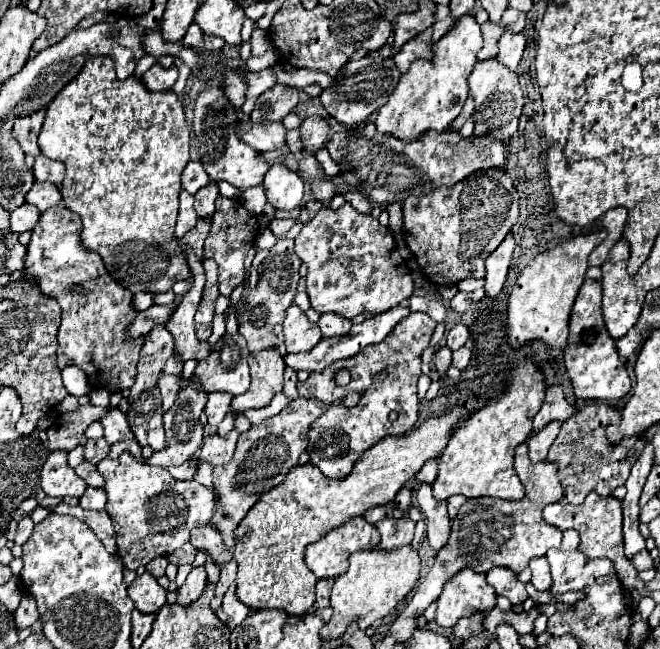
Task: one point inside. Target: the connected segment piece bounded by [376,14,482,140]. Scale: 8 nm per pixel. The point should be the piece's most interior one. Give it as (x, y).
(430, 95)

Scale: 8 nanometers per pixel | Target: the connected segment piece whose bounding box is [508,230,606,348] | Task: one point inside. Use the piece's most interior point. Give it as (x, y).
(540, 305)

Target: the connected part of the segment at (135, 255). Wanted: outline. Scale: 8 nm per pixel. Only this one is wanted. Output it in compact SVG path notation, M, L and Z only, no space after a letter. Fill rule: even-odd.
M88 56L84 62L84 68L78 72L78 76L66 84L62 88L62 92L58 92L54 96L54 100L48 104L46 108L46 120L42 124L40 130L40 138L38 138L38 146L42 150L42 154L50 160L60 160L66 164L66 178L62 180L60 192L64 198L66 208L70 208L72 212L76 212L82 218L82 244L88 250L94 250L96 254L102 256L106 270L110 272L110 276L124 286L130 292L150 292L150 294L158 294L158 292L168 292L172 290L172 286L178 280L186 280L190 276L188 264L184 264L186 256L182 252L182 246L178 242L178 238L174 236L174 224L176 224L176 214L178 214L178 194L180 194L180 174L184 170L184 166L188 164L190 156L188 156L188 126L184 120L184 108L182 108L182 100L178 94L174 94L172 90L166 92L150 92L144 82L140 78L126 78L126 80L118 80L114 67L114 60L110 56Z

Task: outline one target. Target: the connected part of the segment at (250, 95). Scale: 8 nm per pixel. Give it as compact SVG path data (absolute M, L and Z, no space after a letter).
M266 68L261 72L248 72L248 70L238 70L240 78L244 80L246 88L246 100L242 104L242 112L250 114L254 108L256 100L260 94L274 86L277 82L271 68Z

